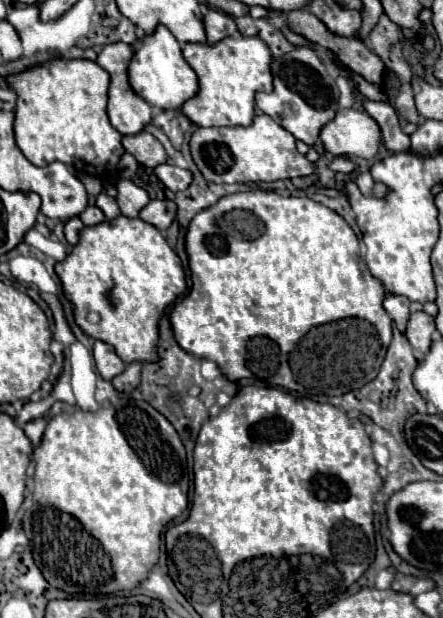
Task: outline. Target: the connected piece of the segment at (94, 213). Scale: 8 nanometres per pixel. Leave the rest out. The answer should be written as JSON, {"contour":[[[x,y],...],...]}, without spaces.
{"contour":[[[87,206],[83,212],[81,212],[81,220],[85,226],[93,226],[93,224],[99,224],[105,220],[105,214],[101,212],[101,208],[97,206]]]}

